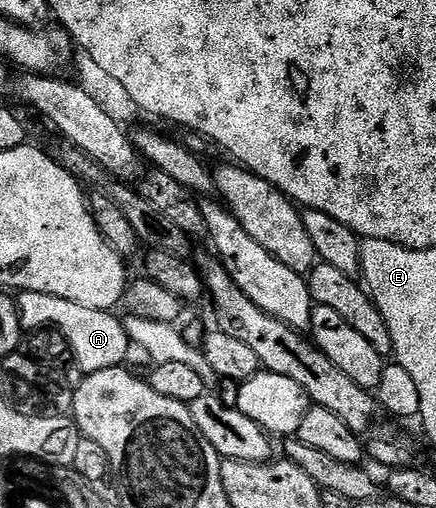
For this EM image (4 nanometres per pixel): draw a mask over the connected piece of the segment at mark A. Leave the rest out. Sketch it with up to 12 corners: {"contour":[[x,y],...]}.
{"contour":[[20,292],[21,330],[56,329],[82,372],[122,366],[131,350],[113,311]]}

